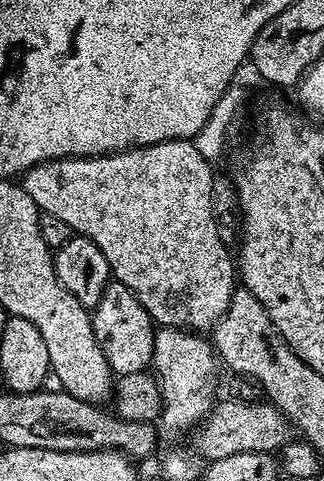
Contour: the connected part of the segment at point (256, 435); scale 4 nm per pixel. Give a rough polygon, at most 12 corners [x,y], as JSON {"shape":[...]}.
{"shape":[[268,400],[219,401],[193,427],[199,459],[269,454],[291,441]]}

